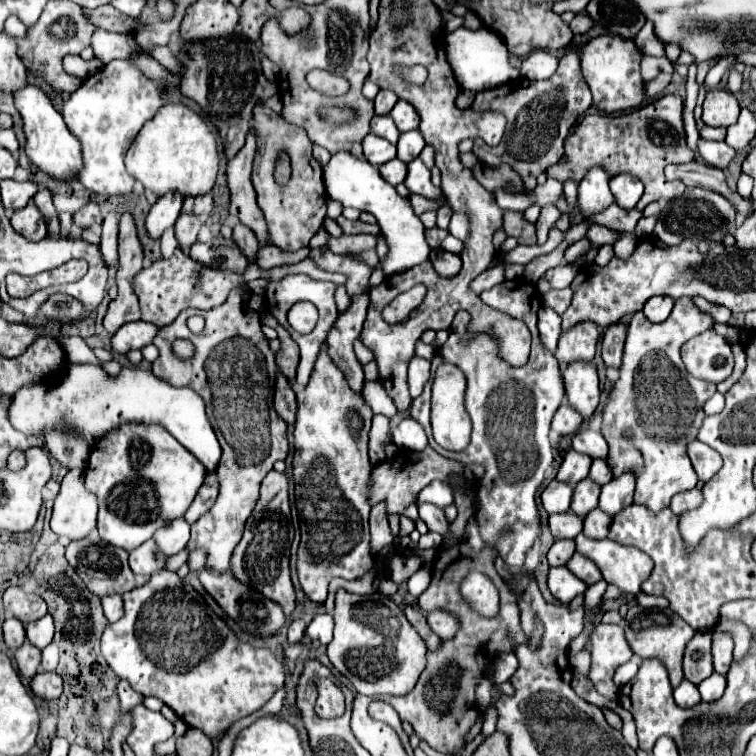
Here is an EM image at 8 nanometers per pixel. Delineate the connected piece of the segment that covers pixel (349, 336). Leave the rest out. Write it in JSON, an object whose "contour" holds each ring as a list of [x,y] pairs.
{"contour":[[[365,288],[361,294],[351,296],[349,308],[345,312],[339,312],[327,336],[329,356],[343,370],[349,386],[355,392],[361,392],[363,388],[363,364],[357,360],[353,352],[353,342],[361,334],[367,302],[369,302],[369,288]]]}

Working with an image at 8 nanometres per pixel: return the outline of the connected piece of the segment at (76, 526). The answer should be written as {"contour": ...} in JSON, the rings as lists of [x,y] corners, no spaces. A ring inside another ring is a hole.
{"contour":[[[69,470],[53,504],[51,530],[67,540],[81,540],[95,530],[97,500],[83,486],[83,470]]]}

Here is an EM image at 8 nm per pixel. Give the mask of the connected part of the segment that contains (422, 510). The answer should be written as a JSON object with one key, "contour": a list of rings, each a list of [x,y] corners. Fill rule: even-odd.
{"contour":[[[419,504],[419,518],[427,524],[429,530],[439,532],[441,536],[445,536],[449,530],[449,522],[447,522],[443,510],[433,504]]]}

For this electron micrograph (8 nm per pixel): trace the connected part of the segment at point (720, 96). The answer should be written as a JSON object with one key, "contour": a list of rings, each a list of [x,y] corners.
{"contour":[[[709,90],[703,102],[703,122],[707,126],[731,126],[739,118],[739,102],[731,92]]]}

